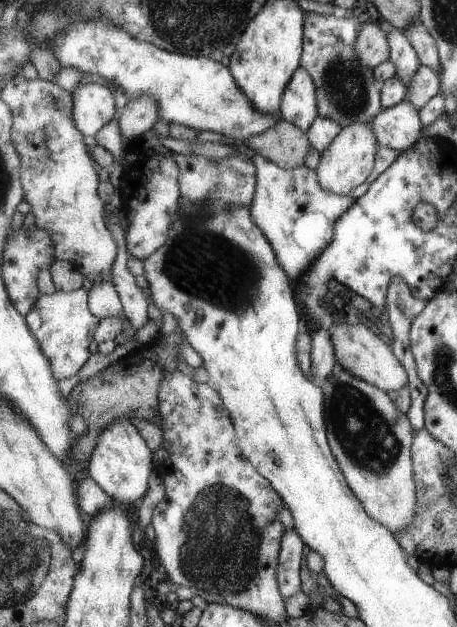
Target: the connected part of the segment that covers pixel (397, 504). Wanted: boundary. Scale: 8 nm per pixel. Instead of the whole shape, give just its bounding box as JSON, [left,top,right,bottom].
[322,366,418,538]

